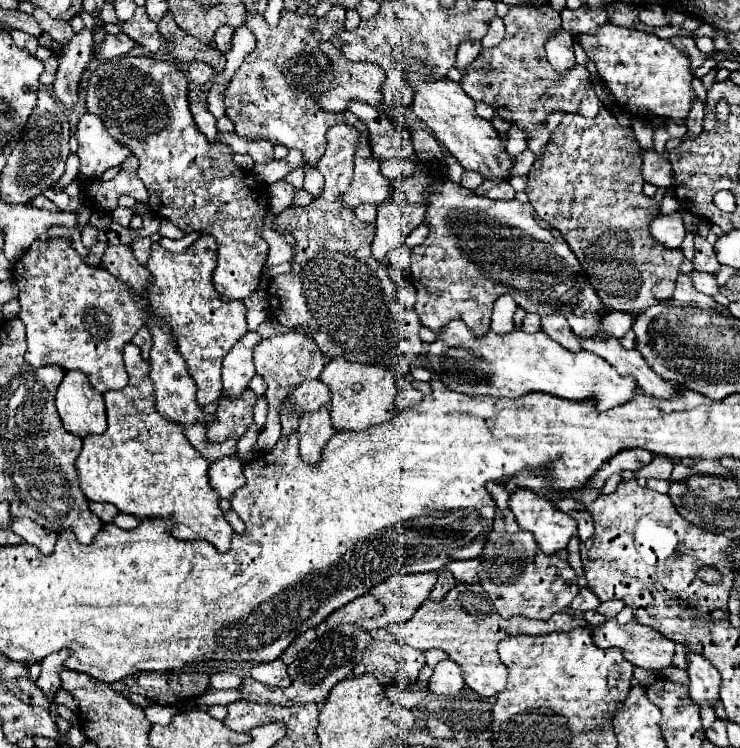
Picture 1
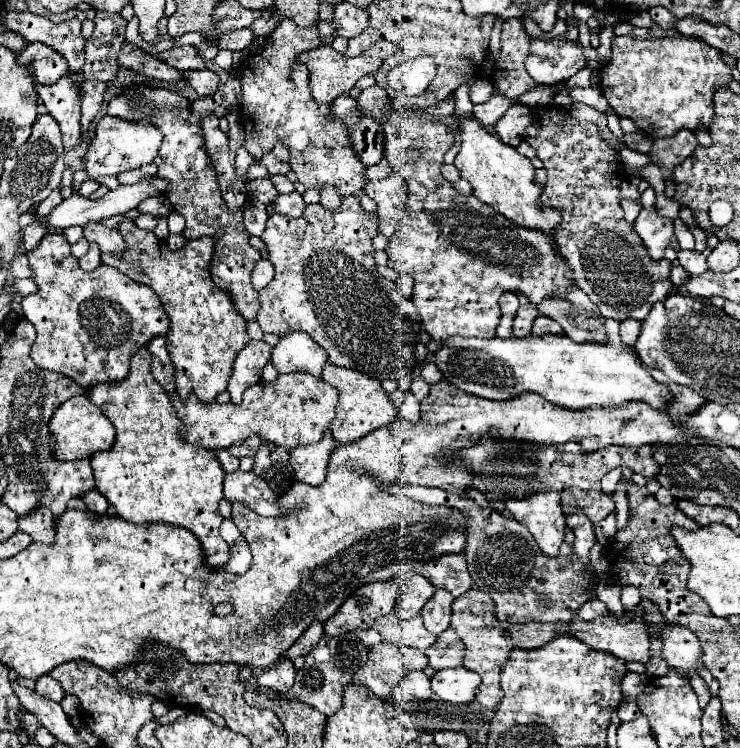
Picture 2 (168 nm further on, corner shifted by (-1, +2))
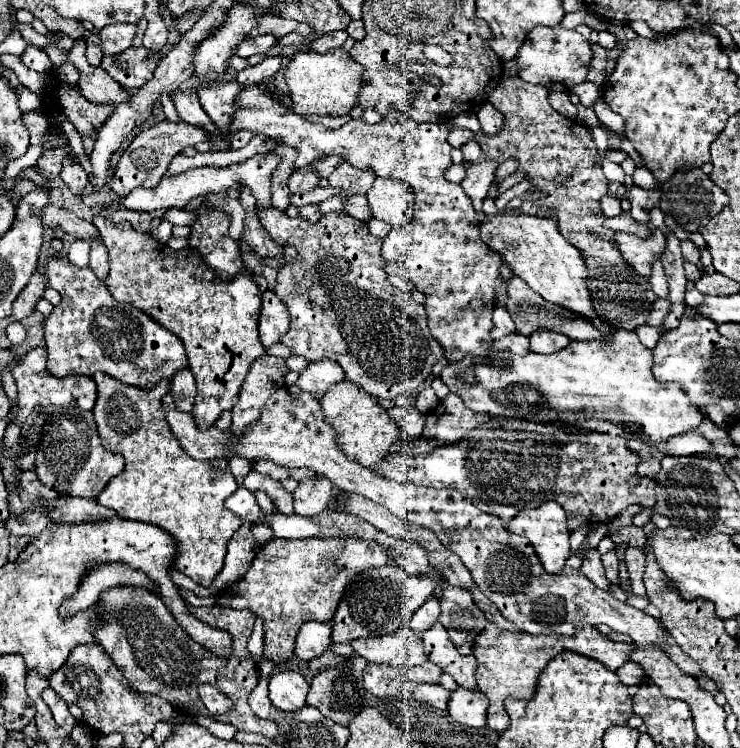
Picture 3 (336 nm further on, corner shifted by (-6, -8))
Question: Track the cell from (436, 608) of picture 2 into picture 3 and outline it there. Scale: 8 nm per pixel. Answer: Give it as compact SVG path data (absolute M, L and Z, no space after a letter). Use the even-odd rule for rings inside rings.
M437 621L431 629L421 633L421 639L425 643L425 653L429 661L439 665L445 673L449 673L461 687L467 689L477 689L475 687L475 669L477 669L477 659L473 655L459 655L455 645L449 639L449 633Z

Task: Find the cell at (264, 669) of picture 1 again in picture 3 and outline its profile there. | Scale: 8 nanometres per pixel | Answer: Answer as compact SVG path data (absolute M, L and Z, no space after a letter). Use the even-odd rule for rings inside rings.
M281 671L269 679L269 699L281 711L297 711L305 705L309 683L301 673Z

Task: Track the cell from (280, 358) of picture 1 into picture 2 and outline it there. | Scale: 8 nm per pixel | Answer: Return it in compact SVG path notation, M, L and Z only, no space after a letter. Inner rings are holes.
M290 333L272 349L272 363L278 373L310 373L320 377L328 355L308 333Z

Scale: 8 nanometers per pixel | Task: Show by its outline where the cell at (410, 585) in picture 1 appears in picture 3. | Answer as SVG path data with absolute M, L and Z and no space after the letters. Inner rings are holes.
M431 597L429 601L425 601L417 611L415 611L415 615L413 615L413 619L411 619L411 627L415 629L415 631L425 631L425 629L429 629L435 621L437 621L437 617L439 617L439 601L435 599L435 597Z

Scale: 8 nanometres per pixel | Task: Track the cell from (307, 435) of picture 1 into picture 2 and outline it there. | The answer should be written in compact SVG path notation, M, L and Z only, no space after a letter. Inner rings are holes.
M326 431L324 439L318 443L292 449L288 461L288 473L296 481L308 485L320 485L326 479L326 467L332 449L334 449L334 439L330 431Z

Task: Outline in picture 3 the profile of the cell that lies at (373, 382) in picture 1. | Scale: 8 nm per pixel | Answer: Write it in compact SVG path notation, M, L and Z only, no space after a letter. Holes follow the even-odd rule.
M339 381L329 387L329 391L321 399L323 413L327 415L327 421L333 425L333 429L339 433L337 441L341 451L359 465L373 467L379 463L387 453L393 441L399 435L399 427L393 425L387 411L377 403L375 397L371 397L365 389L355 387L353 381Z

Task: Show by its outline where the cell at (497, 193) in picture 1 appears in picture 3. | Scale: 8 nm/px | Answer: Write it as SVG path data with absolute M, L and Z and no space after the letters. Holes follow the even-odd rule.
M481 159L477 163L473 163L469 169L467 169L467 175L465 179L461 181L461 187L463 191L471 197L473 201L473 207L475 211L481 213L481 205L483 205L483 199L489 191L489 185L493 183L493 175L495 175L495 169L497 169L499 161L495 159Z

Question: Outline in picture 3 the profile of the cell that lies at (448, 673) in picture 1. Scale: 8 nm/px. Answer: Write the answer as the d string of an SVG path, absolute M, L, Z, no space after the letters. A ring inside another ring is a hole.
M457 687L451 693L447 711L461 725L475 727L475 729L487 725L487 697L481 691Z

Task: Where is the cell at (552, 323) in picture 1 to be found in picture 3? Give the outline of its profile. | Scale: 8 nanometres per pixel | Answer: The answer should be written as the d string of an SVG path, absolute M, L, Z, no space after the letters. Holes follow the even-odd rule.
M535 331L531 335L531 349L537 353L551 354L559 351L561 347L567 347L571 341L565 335L553 333L553 331Z

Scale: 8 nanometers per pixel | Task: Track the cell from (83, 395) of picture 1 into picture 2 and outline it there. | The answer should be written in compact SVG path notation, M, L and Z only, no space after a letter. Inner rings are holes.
M76 395L76 397L64 401L54 411L48 429L56 439L52 453L60 461L90 459L94 453L108 451L114 445L114 425L104 417L104 413L94 403L90 403L88 395Z

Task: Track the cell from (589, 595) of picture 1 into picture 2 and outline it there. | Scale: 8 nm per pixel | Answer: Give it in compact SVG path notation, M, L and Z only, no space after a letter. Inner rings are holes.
M590 599L590 601L584 603L584 605L580 607L580 611L578 611L578 617L580 617L580 619L586 619L586 621L596 619L596 617L600 617L600 615L608 615L608 609L606 609L606 605L604 605L600 599Z

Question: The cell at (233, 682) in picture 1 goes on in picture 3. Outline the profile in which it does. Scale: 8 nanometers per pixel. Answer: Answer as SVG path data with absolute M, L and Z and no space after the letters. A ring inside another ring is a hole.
M255 619L255 629L247 641L247 651L251 653L253 661L261 661L261 653L263 653L263 621Z

